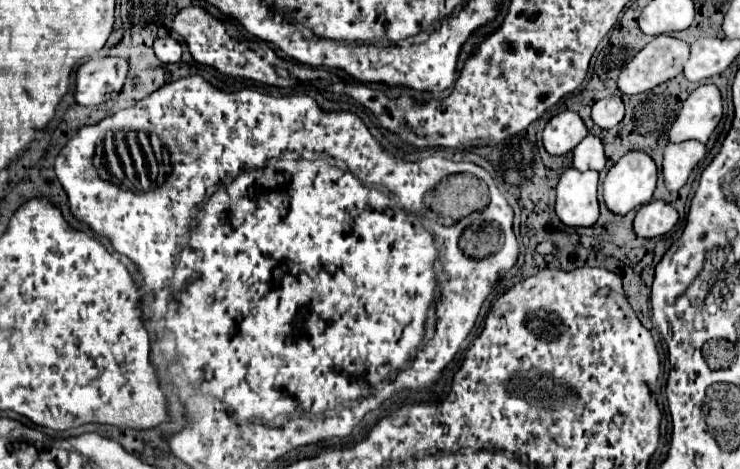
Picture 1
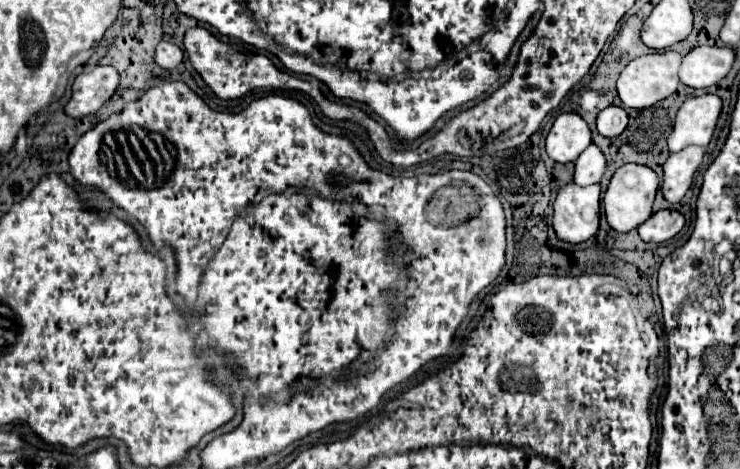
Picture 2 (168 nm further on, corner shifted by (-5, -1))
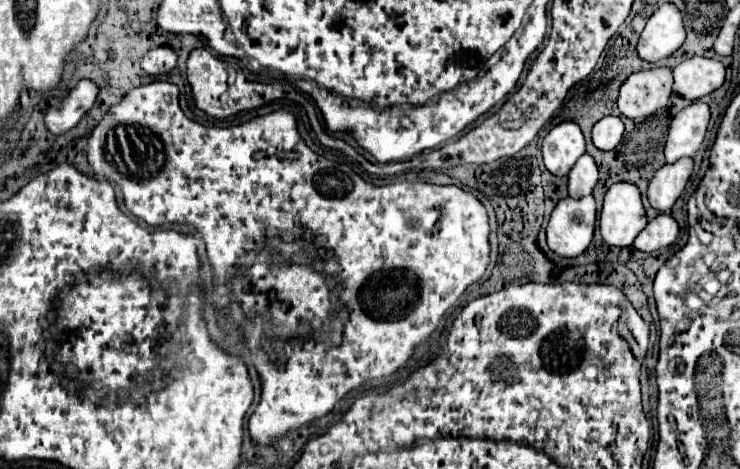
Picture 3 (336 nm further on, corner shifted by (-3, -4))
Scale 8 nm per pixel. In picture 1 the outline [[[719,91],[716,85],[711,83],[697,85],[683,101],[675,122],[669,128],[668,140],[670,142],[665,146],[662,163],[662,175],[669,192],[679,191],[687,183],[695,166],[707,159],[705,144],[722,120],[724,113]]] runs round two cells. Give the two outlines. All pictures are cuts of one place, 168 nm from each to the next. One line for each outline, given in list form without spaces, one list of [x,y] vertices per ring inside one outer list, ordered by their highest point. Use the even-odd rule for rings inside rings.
[[[700,84],[682,103],[675,122],[669,128],[671,143],[697,140],[707,144],[711,134],[722,120],[722,97],[716,85]]]
[[[697,140],[671,143],[665,146],[663,154],[663,179],[669,192],[679,191],[695,166],[707,159],[705,144]]]

